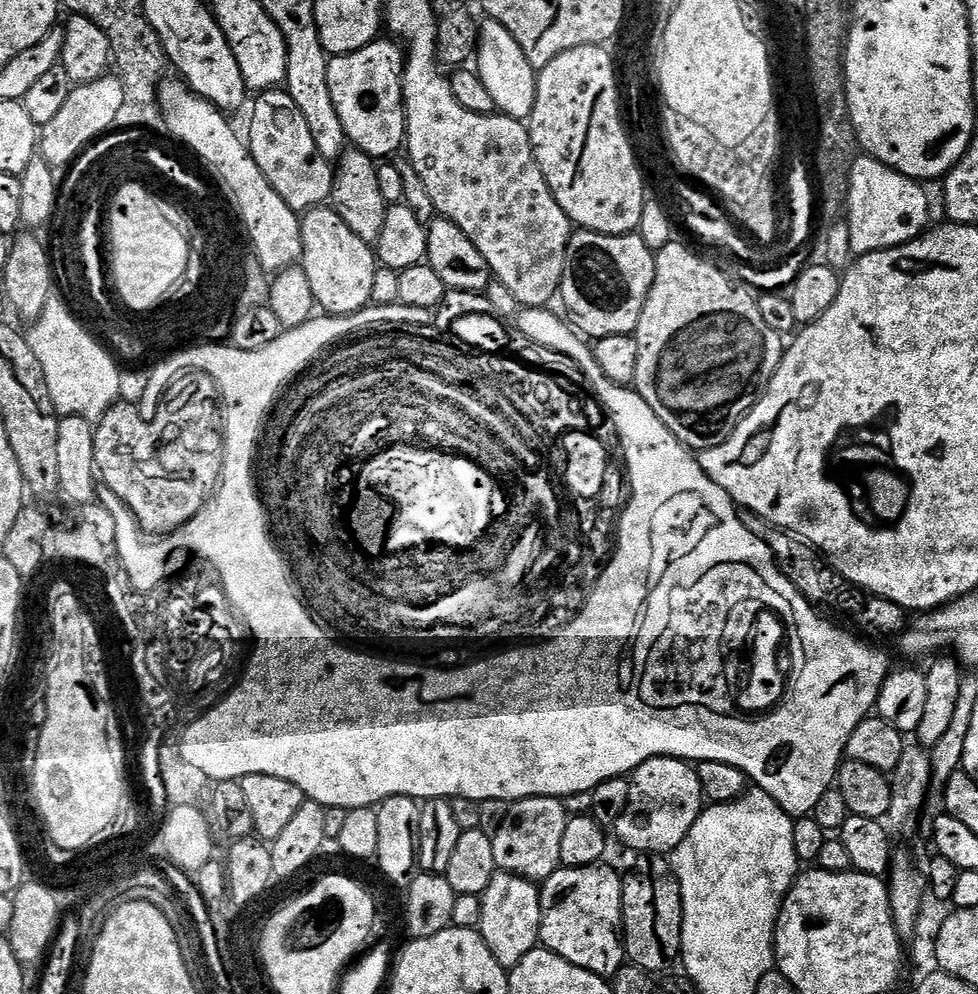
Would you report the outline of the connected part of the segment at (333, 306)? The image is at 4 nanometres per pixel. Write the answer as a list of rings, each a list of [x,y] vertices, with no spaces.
[[[321,206],[303,213],[300,221],[304,255],[302,267],[310,278],[317,305],[329,316],[349,316],[372,304],[374,274],[378,267],[376,253],[336,212],[335,207]]]

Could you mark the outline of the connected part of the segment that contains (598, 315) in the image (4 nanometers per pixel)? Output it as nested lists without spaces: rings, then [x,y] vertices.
[[[576,230],[566,250],[558,296],[564,299],[576,331],[585,337],[598,341],[614,334],[631,336],[638,318],[642,318],[642,306],[646,306],[655,273],[656,252],[647,248],[639,234],[607,236]]]

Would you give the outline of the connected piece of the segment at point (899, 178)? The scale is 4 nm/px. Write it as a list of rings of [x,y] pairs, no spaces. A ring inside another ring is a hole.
[[[857,155],[849,178],[846,209],[852,256],[865,256],[887,248],[897,248],[921,235],[929,227],[928,196],[924,193],[924,188],[923,183],[886,167],[874,156]]]

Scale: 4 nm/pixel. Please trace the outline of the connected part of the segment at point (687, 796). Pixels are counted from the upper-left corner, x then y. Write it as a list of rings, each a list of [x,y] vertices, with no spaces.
[[[656,756],[647,760],[630,776],[630,802],[626,802],[626,810],[622,818],[618,818],[614,835],[628,848],[640,852],[636,854],[671,854],[673,850],[690,834],[690,826],[700,816],[705,807],[702,782],[698,782],[695,767],[687,760],[675,760],[672,756]]]

